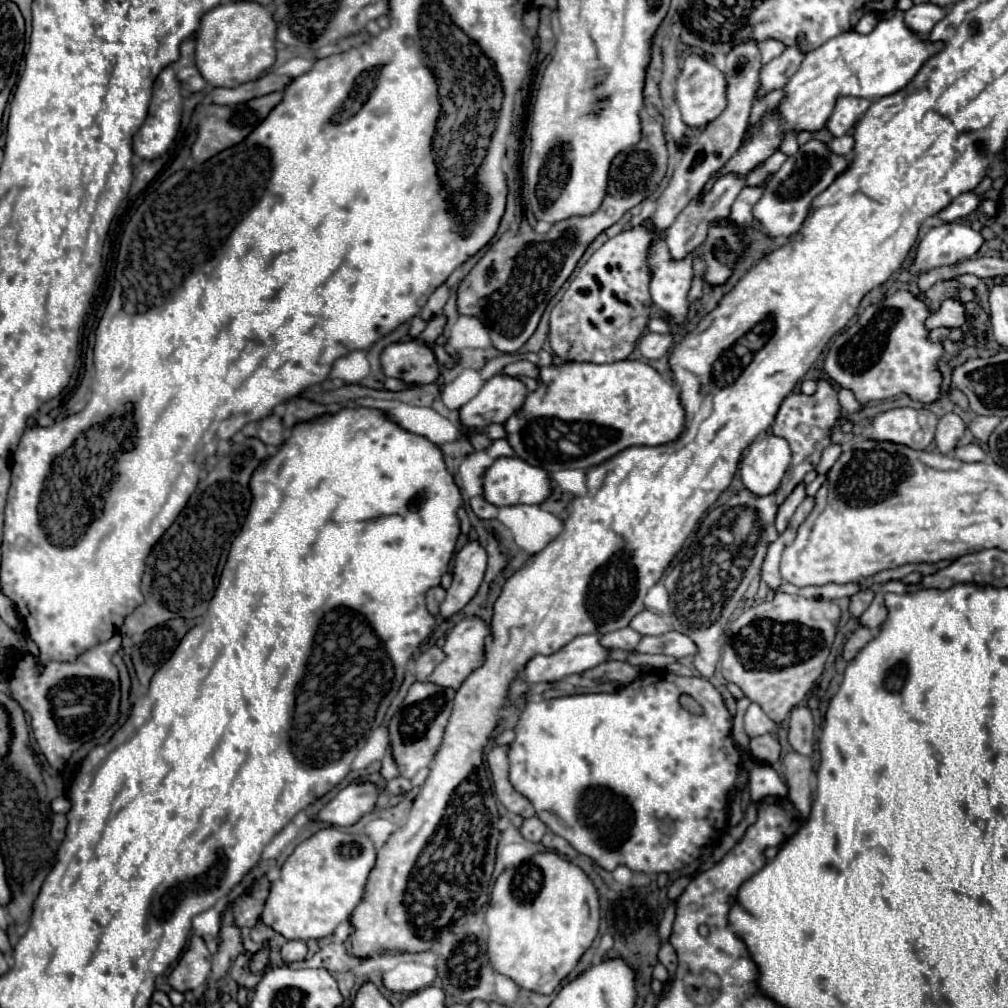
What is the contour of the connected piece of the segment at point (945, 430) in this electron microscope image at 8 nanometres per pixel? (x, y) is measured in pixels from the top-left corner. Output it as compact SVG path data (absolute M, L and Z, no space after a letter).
M951 412L951 414L945 414L943 418L939 418L937 434L935 434L935 444L937 444L939 452L949 454L951 450L955 450L963 432L965 432L965 422L957 414Z

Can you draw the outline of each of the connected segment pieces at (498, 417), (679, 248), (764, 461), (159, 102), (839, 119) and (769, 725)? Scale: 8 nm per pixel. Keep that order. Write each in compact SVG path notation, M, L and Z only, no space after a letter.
M493 376L483 384L479 394L461 406L459 420L463 428L503 424L525 400L527 388L511 376Z
M719 178L713 184L713 190L709 194L705 194L705 202L701 202L701 206L693 206L693 200L687 204L687 208L677 216L677 220L669 226L669 230L665 232L665 244L671 252L673 260L683 260L687 258L689 252L693 252L697 246L701 246L707 240L709 228L717 222L723 222L729 218L731 212L731 204L735 202L735 198L739 196L741 188L743 188L743 178Z
M771 432L757 438L739 464L745 488L757 496L773 494L789 466L789 460L791 450L783 438Z
M165 68L153 86L153 98L149 104L149 116L145 124L139 128L139 132L133 136L133 152L141 160L157 160L161 158L169 146L173 144L179 124L181 124L181 112L183 112L183 96L181 96L181 86L175 78L175 72L171 68Z
M839 98L833 116L827 122L829 132L835 138L845 136L855 126L855 122L867 112L867 106L871 106L871 102L865 98Z
M757 704L749 706L749 710L745 712L745 732L749 738L757 738L761 734L775 732L775 728L777 728L777 724L771 722Z

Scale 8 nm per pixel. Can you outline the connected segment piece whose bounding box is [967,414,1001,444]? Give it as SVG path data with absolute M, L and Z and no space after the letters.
M993 414L993 416L975 416L973 422L971 422L967 428L971 430L971 434L975 436L977 442L987 444L991 432L993 432L999 424L1001 424L1001 418L995 416L995 414Z

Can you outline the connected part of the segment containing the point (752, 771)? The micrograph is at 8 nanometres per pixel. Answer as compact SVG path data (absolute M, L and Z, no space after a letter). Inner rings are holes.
M749 762L747 772L751 796L787 796L787 784L771 766L757 766L757 762Z

